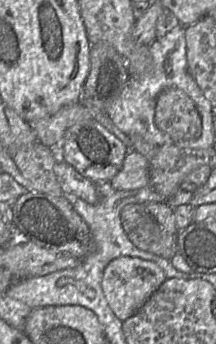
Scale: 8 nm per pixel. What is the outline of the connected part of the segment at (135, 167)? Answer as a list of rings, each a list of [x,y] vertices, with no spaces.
[[[129,151],[122,168],[108,182],[115,190],[137,190],[150,186],[150,163],[140,153]]]

